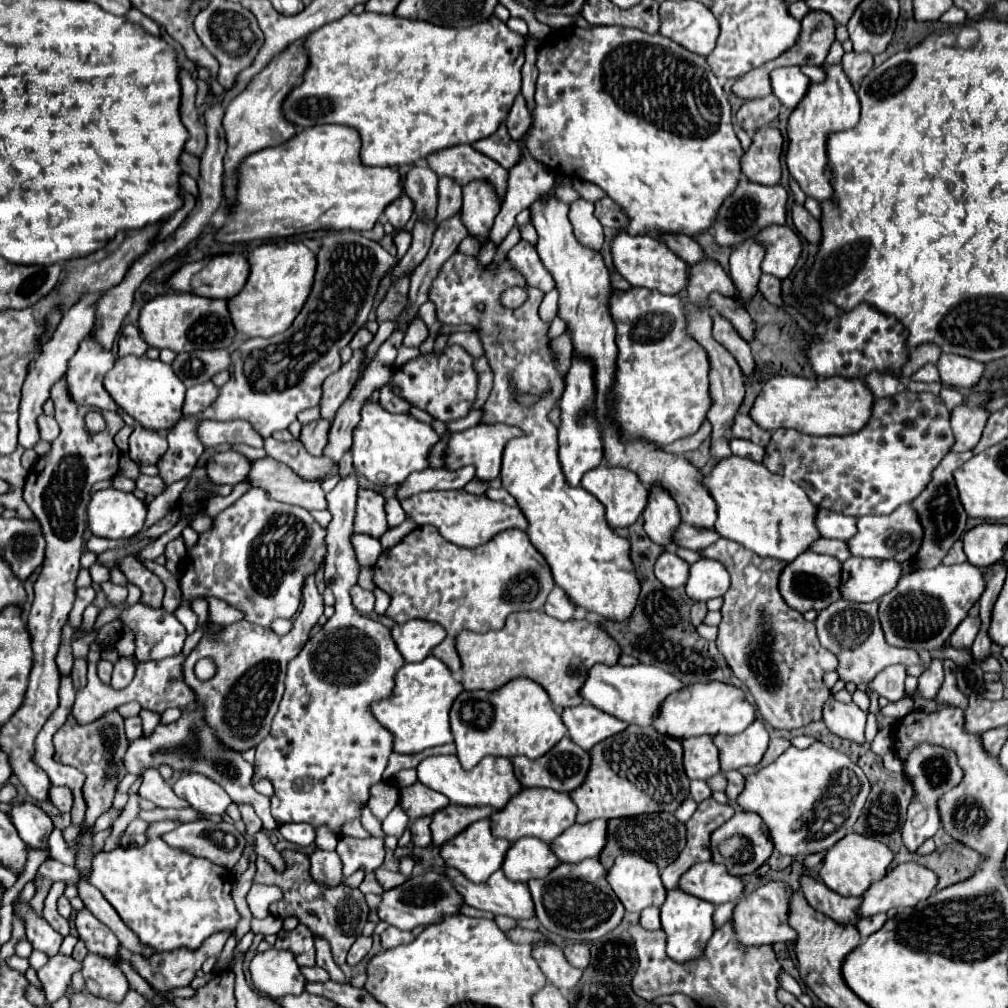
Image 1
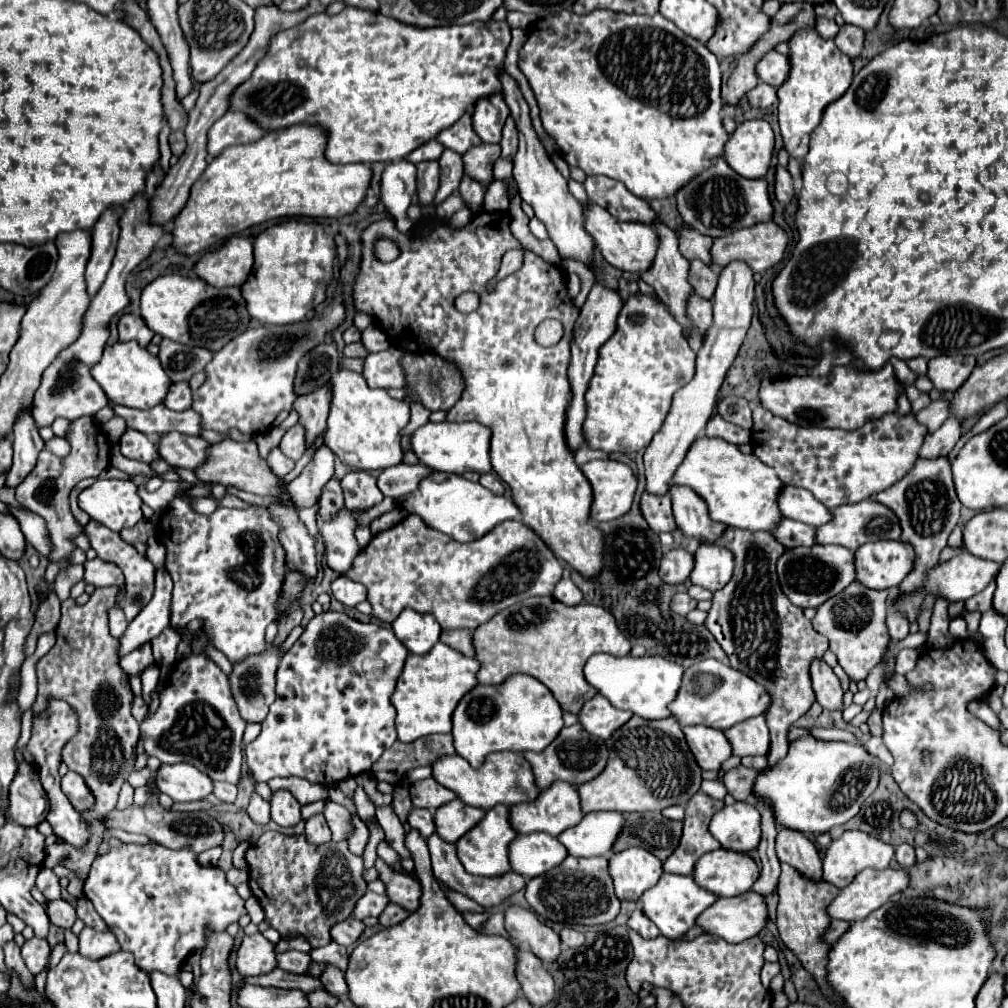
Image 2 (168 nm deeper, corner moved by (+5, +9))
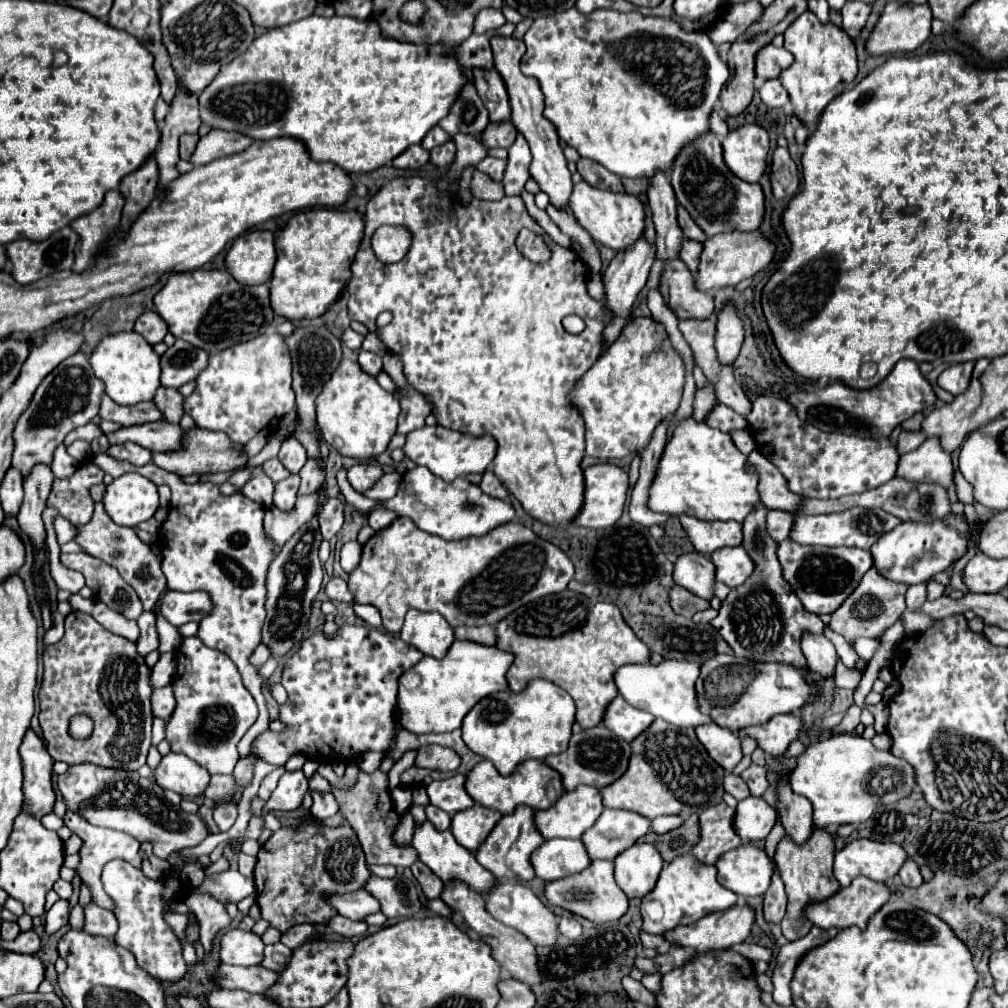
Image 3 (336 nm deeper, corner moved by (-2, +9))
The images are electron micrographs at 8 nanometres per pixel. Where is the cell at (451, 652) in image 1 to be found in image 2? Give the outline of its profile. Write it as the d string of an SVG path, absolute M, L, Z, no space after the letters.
M443 630L441 638L443 644L451 646L453 650L465 654L467 658L473 656L473 648L471 648L471 630Z

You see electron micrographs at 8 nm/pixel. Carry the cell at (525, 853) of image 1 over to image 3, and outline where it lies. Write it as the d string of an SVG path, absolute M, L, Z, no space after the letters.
M546 840L540 850L532 856L532 866L536 866L536 876L552 882L578 874L590 866L590 856L582 840Z

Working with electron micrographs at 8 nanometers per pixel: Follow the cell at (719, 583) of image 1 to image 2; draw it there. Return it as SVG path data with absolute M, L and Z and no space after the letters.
M699 546L695 552L695 568L689 576L691 584L711 592L721 590L733 574L733 554L721 546Z

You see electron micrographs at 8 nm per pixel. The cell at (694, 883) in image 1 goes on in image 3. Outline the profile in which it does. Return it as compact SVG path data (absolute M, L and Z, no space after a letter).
M742 844L716 862L720 884L738 896L762 896L776 872L774 860L758 846Z

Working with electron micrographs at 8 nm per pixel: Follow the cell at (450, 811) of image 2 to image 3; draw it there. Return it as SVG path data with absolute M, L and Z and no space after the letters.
M474 804L472 808L462 810L456 816L452 816L452 834L456 842L476 852L482 846L482 842L488 838L488 834L492 832L492 828L498 824L500 818L502 818L500 812Z

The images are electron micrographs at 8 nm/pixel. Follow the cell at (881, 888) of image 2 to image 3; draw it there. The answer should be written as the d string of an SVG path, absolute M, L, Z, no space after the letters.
M856 878L848 888L840 888L830 898L820 902L810 902L804 908L804 918L822 930L828 930L828 928L842 930L850 926L864 928L868 918L872 918L872 914L876 914L876 910L880 910L888 902L888 898L890 898L890 890L886 884L878 884L868 878Z

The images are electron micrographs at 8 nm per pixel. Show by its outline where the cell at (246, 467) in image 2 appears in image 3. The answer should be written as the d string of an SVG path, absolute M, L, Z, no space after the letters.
M186 428L182 436L182 448L176 452L160 452L152 456L152 462L168 472L190 476L190 474L208 474L208 472L226 472L226 470L238 470L246 464L248 456L240 448L232 448L234 444L228 442L226 434L214 434L212 430L204 428Z

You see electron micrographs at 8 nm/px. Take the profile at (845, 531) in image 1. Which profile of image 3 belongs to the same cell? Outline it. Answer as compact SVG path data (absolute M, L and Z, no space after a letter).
M752 450L748 454L748 464L746 470L752 470L758 474L758 490L760 490L760 500L770 508L770 510L786 510L796 514L796 506L800 506L802 498L798 494L792 494L786 488L784 476L764 458L758 450Z

